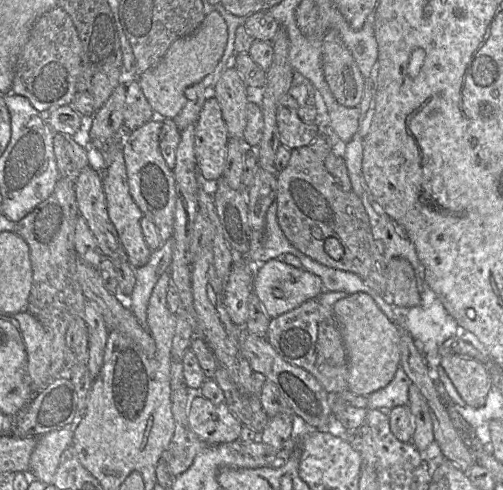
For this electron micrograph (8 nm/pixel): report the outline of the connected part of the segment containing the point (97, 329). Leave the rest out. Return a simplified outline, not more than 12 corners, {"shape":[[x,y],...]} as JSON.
{"shape":[[89,302],[83,319],[89,334],[87,367],[91,378],[103,365],[109,331]]}

